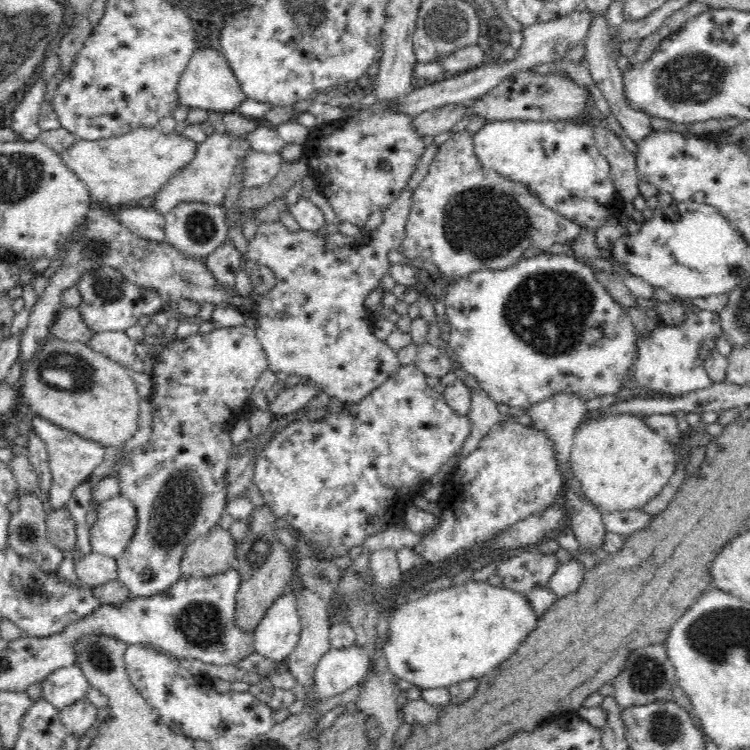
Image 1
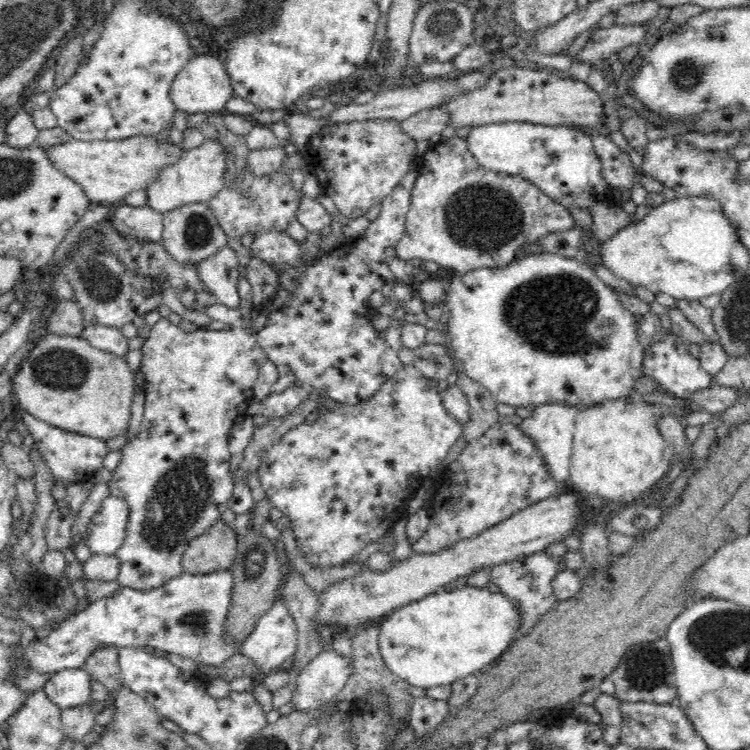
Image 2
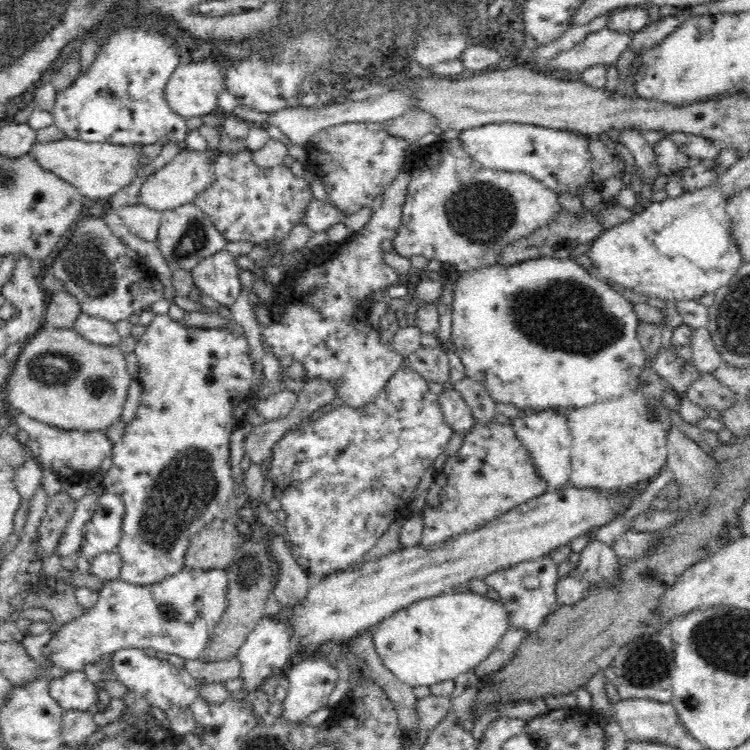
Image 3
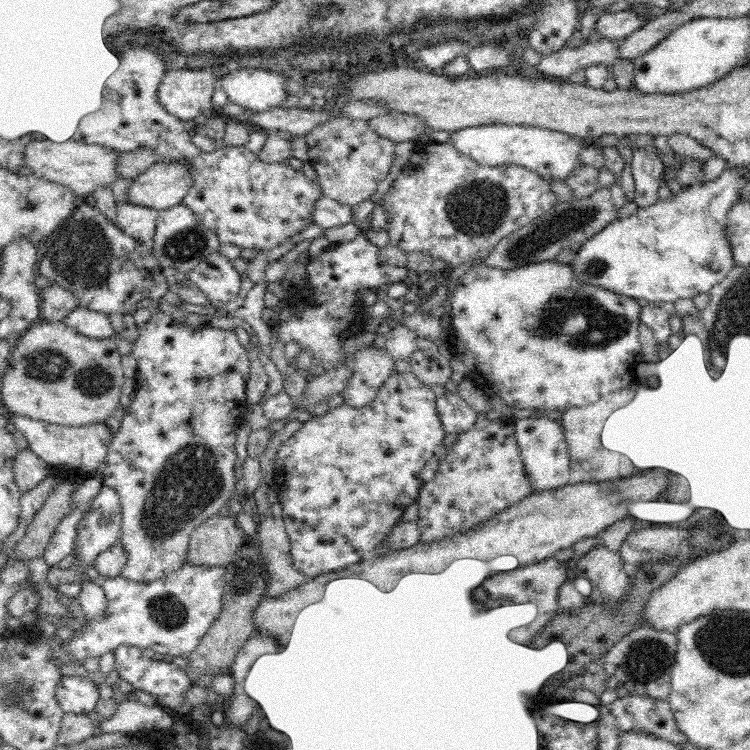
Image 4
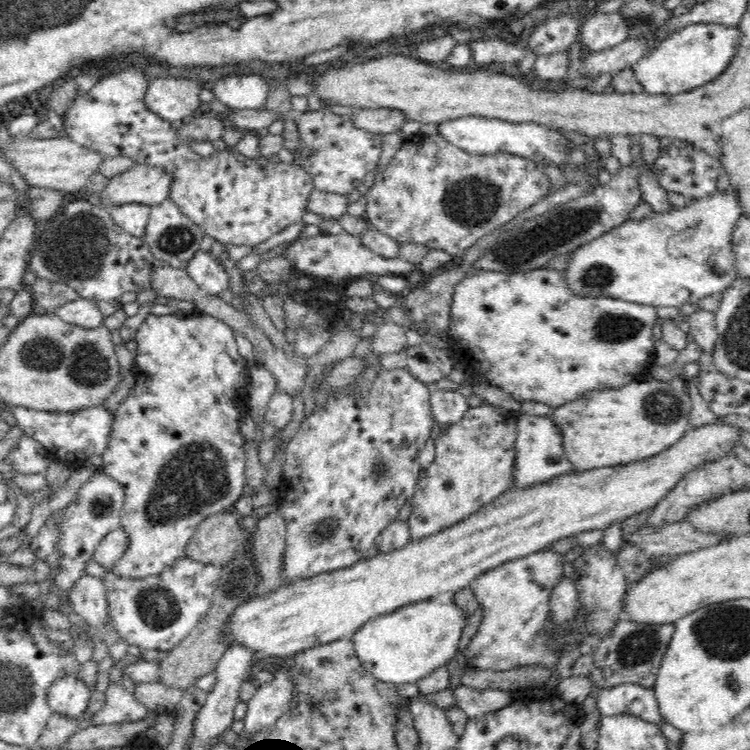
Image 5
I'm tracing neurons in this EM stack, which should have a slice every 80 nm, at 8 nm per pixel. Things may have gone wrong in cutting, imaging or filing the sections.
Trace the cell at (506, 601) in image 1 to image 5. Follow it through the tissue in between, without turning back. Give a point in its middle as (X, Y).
(405, 646)

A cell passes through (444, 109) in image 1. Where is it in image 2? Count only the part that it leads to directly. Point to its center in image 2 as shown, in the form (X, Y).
(425, 124)

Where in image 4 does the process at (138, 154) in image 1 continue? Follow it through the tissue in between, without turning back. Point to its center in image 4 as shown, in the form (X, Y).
(83, 168)

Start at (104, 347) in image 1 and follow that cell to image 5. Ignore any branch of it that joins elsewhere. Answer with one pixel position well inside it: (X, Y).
(80, 313)

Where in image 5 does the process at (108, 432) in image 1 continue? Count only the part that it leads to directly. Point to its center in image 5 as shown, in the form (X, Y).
(49, 366)

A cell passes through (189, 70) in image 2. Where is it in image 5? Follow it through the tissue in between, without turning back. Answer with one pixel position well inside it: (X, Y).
(173, 99)

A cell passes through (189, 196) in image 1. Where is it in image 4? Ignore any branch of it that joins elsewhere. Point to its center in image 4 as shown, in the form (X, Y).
(164, 185)

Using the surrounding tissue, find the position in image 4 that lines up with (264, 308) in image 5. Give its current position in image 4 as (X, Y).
(274, 316)

